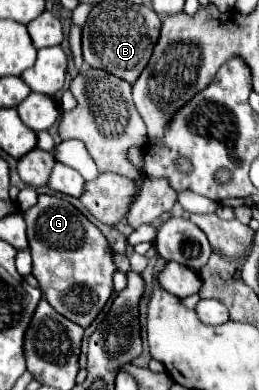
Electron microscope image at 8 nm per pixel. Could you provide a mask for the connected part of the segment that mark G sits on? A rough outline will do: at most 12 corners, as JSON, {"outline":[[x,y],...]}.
{"outline":[[75,205],[27,209],[33,275],[85,329],[113,293],[107,239]]}

